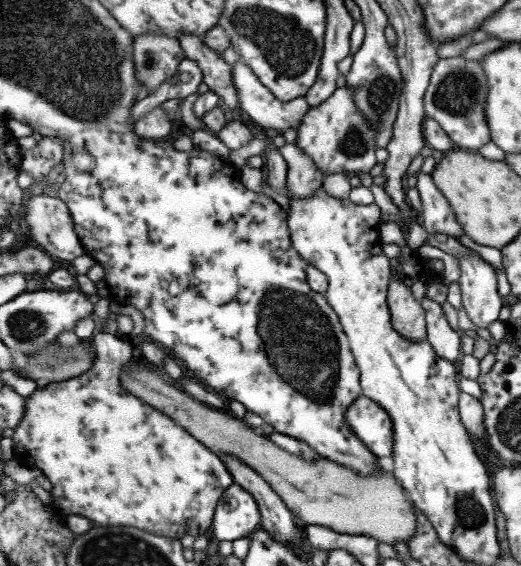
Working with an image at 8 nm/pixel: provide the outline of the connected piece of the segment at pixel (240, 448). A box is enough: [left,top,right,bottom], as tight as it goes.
[123,360,417,546]

